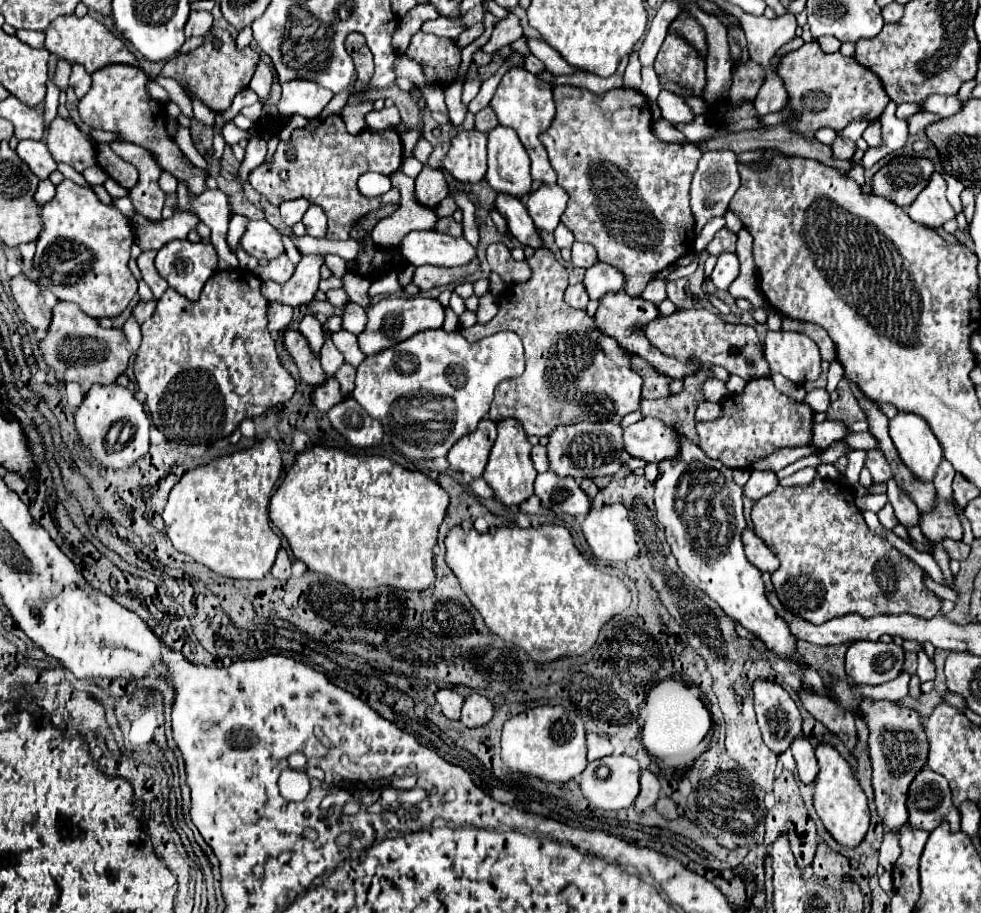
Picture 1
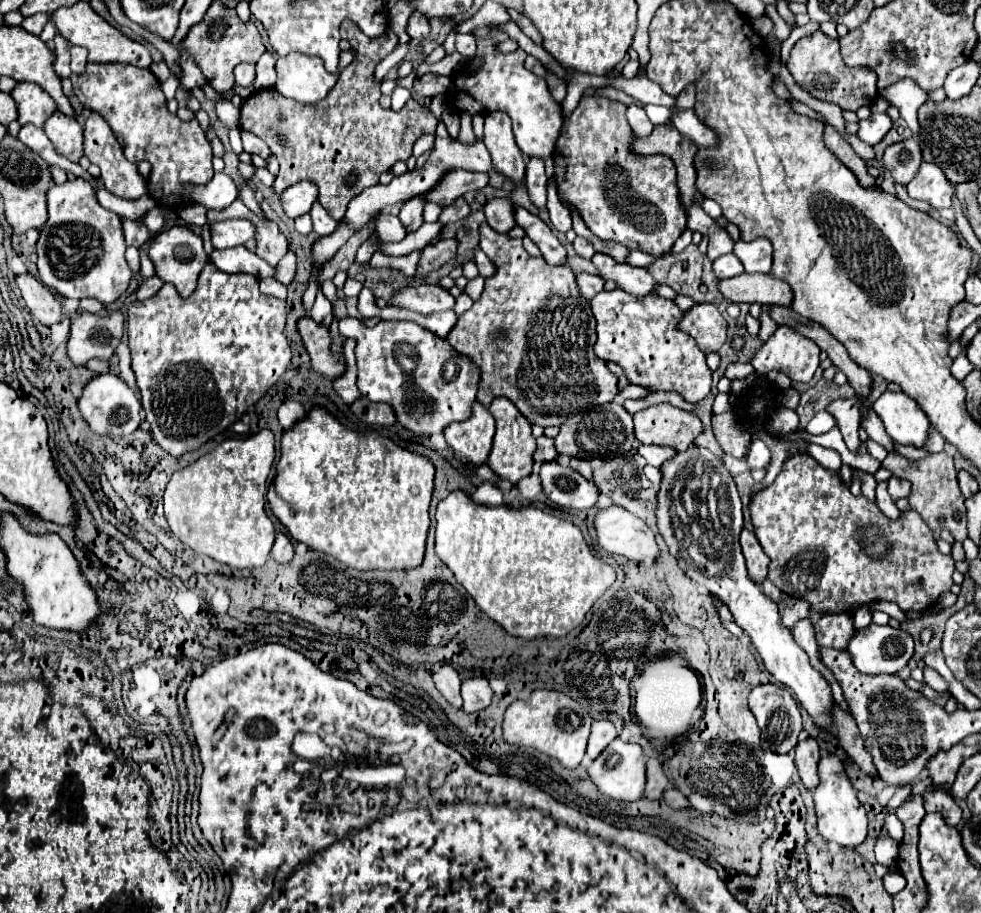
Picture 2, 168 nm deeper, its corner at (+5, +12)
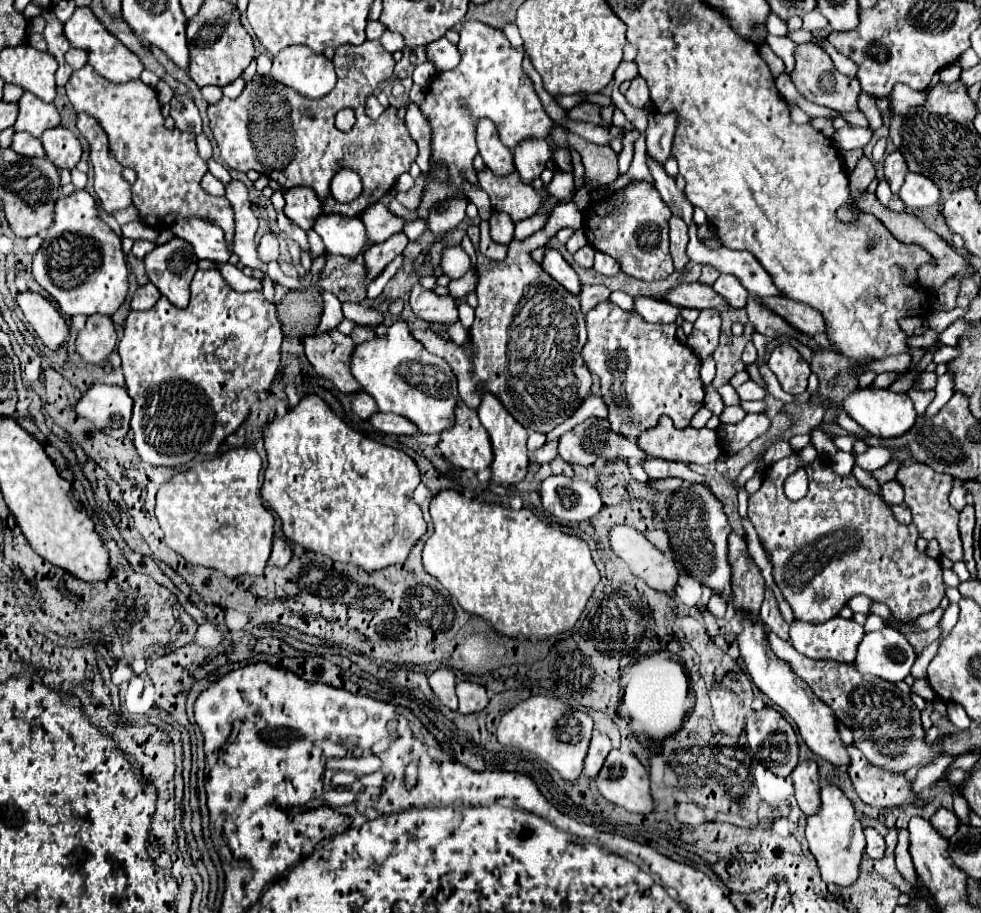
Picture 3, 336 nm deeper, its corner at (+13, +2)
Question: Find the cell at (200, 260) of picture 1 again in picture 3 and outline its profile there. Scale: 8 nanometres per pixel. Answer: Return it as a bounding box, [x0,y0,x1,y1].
[145,237,197,307]

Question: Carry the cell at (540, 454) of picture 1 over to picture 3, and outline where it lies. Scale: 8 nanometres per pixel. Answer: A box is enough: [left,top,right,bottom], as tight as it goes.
[533,439,557,463]

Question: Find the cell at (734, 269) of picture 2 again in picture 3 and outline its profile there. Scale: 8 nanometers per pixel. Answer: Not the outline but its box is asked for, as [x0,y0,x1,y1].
[713,275,747,309]

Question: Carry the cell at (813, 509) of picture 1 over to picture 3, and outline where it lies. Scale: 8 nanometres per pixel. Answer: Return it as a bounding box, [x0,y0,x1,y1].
[749,453,945,623]

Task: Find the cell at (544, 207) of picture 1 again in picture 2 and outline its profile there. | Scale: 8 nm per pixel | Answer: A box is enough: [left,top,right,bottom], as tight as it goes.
[525,159,547,209]

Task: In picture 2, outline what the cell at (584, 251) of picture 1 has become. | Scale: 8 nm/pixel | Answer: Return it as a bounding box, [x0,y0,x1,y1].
[573,237,595,259]

